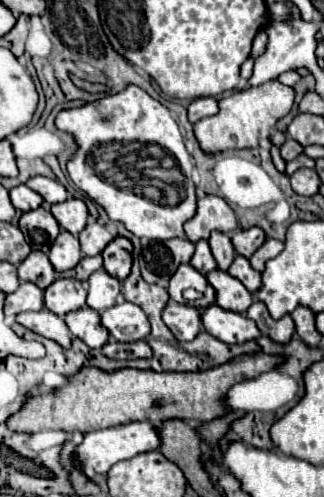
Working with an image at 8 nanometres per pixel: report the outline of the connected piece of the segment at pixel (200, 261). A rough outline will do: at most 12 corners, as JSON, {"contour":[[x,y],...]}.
{"contour":[[208,241],[196,243],[190,265],[202,275],[218,269]]}

